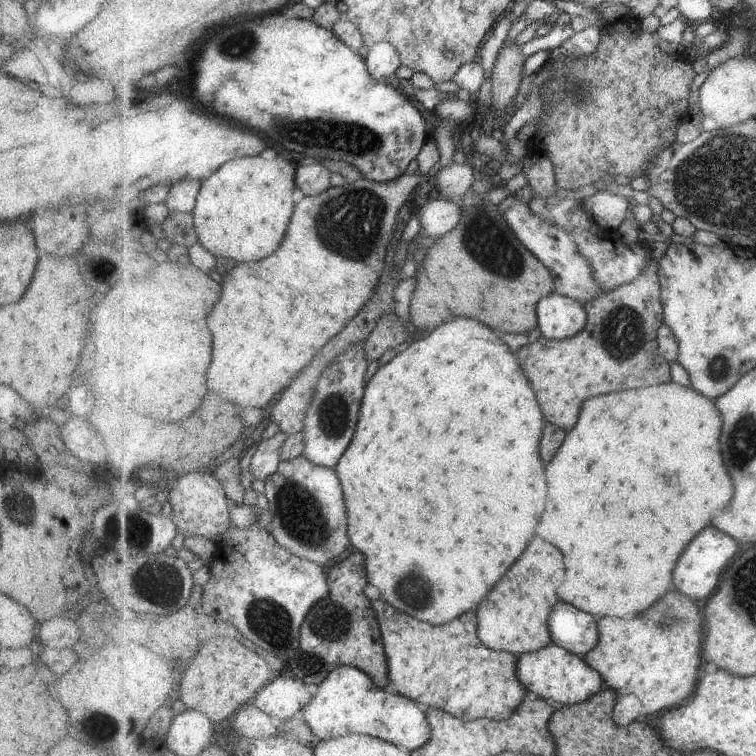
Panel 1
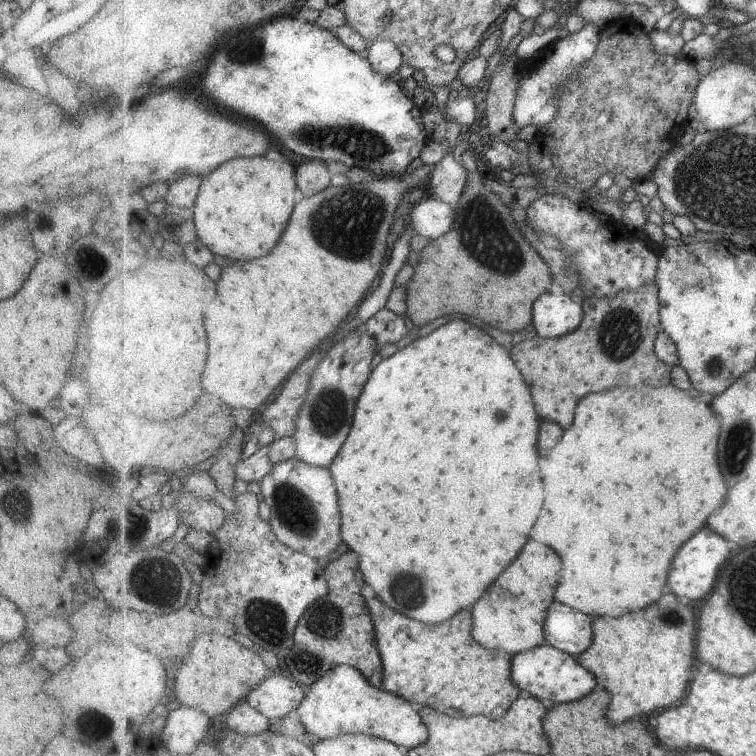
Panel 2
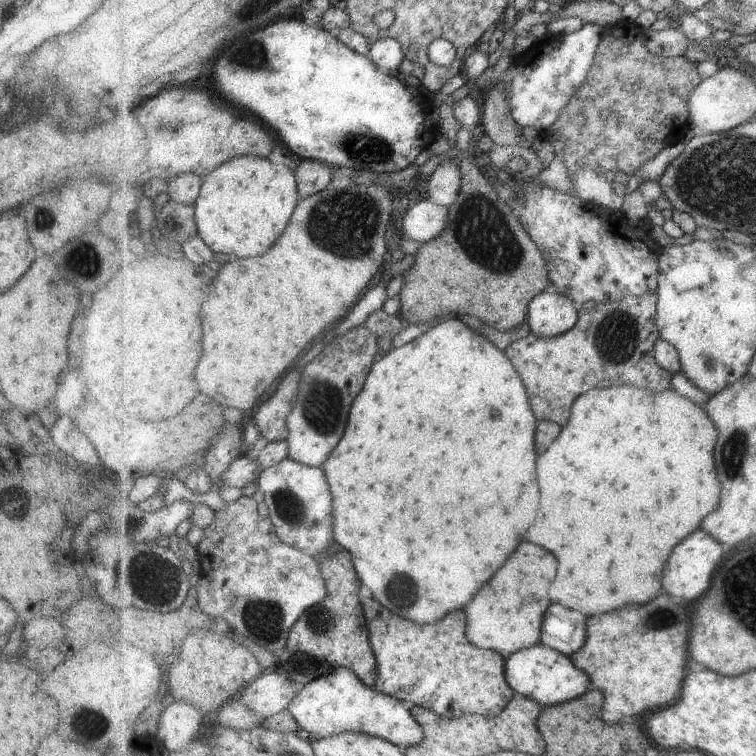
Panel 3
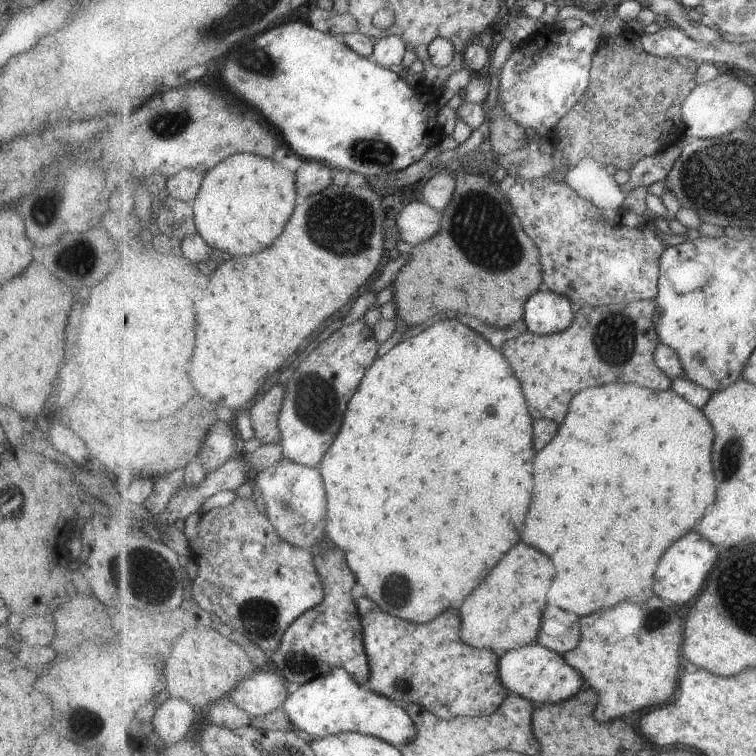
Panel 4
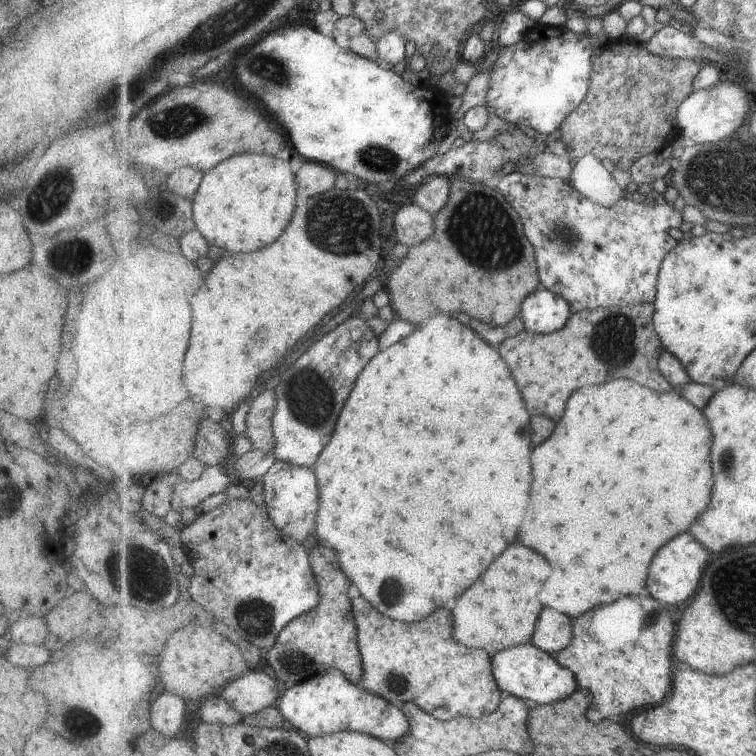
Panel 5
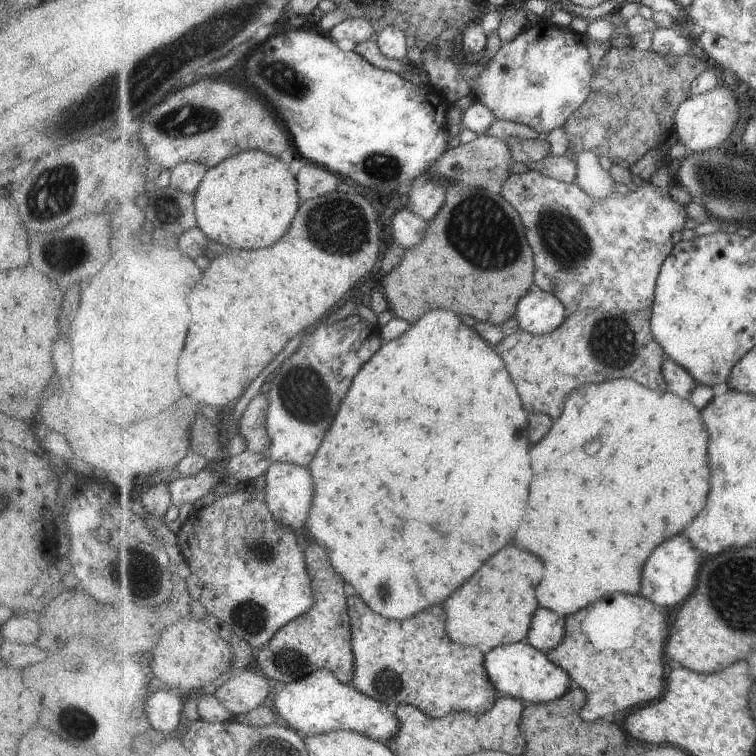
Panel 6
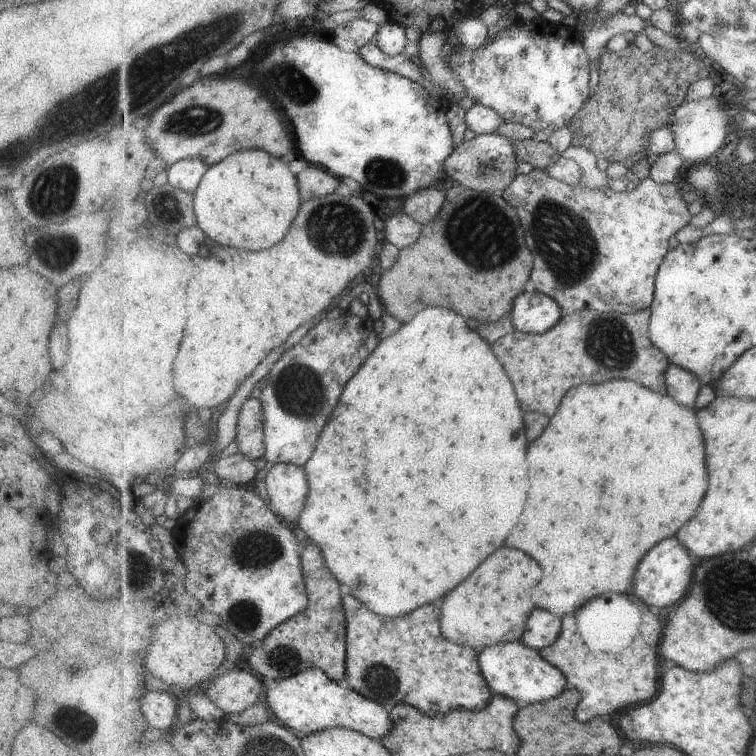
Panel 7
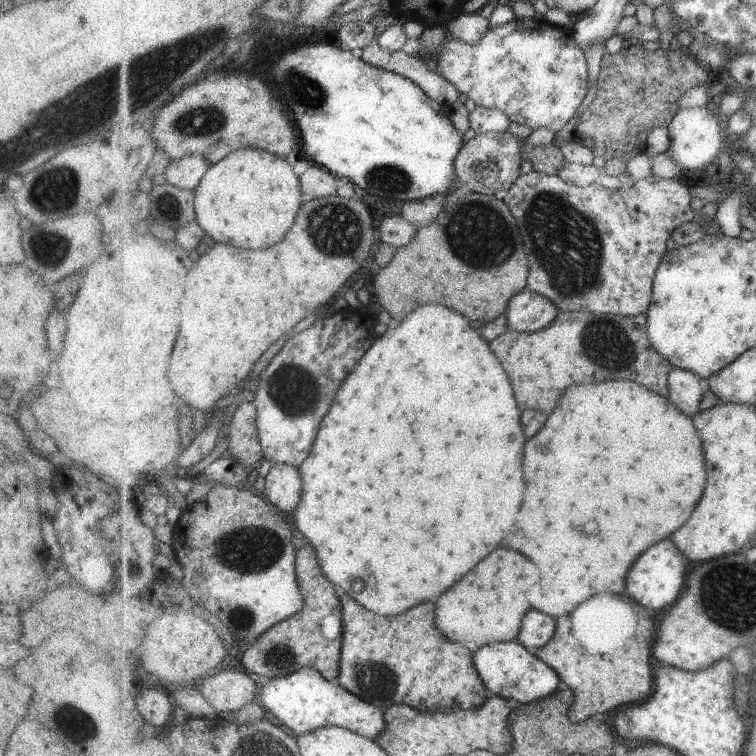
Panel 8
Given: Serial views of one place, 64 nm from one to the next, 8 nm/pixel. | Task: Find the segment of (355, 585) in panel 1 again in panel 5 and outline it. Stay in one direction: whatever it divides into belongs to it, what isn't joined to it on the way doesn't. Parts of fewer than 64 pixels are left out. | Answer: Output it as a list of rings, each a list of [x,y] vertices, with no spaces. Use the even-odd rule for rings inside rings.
[[[319,543],[311,552],[310,561],[320,586],[320,603],[298,619],[291,621],[279,635],[270,650],[262,651],[265,662],[261,666],[279,678],[284,686],[292,686],[322,673],[328,668],[336,668],[355,685],[363,678],[363,657],[358,643],[358,624],[354,615],[352,599],[349,598],[351,579],[342,569],[337,552],[329,544]]]

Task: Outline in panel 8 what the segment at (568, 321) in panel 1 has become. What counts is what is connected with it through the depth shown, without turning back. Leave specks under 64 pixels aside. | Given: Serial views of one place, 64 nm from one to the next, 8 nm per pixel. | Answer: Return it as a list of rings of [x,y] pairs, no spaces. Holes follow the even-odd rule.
[[[526,288],[510,300],[507,316],[514,331],[534,333],[559,316],[559,307],[550,298]]]

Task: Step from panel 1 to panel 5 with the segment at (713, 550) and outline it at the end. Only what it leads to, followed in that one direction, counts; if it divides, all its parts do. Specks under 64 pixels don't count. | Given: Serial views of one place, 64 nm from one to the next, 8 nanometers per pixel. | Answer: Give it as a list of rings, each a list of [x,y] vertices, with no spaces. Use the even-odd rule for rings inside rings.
[[[687,532],[683,536],[677,536],[675,540],[671,540],[671,544],[667,544],[667,548],[663,548],[663,552],[659,552],[659,556],[655,556],[651,564],[651,580],[648,580],[650,596],[670,605],[687,602],[697,592],[709,558],[710,549],[695,540],[693,534]]]

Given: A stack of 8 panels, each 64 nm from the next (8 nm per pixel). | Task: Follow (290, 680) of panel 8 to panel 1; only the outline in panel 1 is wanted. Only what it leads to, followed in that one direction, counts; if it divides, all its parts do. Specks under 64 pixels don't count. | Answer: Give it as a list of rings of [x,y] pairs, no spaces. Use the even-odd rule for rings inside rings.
[[[349,665],[330,672],[303,712],[307,724],[321,741],[345,735],[369,735],[413,752],[426,745],[433,736],[426,709],[421,704],[402,694],[379,688],[364,670]]]

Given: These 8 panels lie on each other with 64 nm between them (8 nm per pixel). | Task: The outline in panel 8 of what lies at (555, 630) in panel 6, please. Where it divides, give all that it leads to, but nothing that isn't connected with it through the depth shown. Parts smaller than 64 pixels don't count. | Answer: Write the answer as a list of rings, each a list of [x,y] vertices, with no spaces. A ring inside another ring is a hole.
[[[531,610],[525,616],[523,628],[517,640],[528,649],[536,651],[543,648],[555,636],[557,625],[557,620],[553,616],[543,614],[539,610]]]

